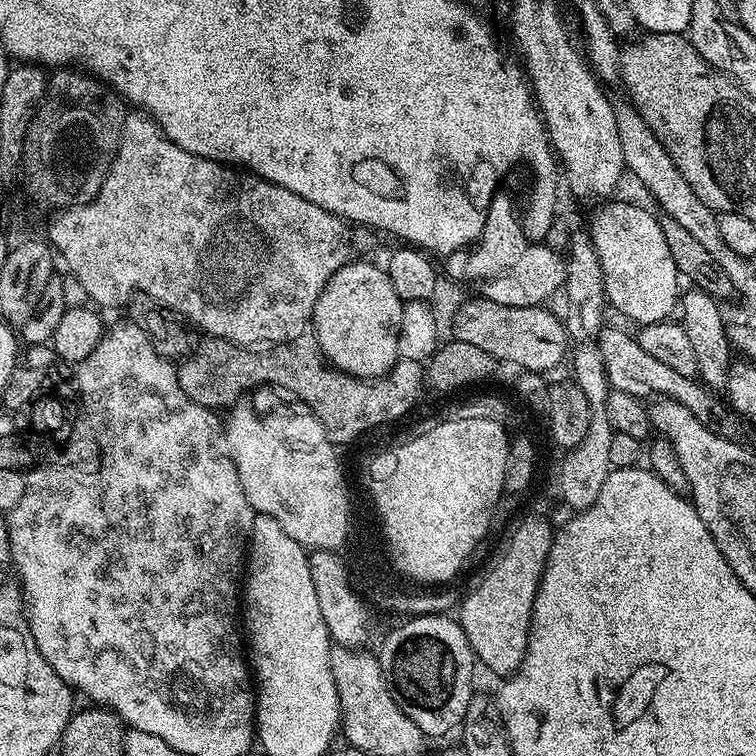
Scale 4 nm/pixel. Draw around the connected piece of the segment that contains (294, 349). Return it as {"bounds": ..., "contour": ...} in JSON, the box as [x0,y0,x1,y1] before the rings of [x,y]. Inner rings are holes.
{"bounds":[176,330,426,446],"contour":[[[308,330],[293,340],[271,345],[267,349],[268,356],[260,352],[263,351],[249,350],[228,340],[204,338],[200,349],[189,360],[179,361],[176,369],[178,382],[184,393],[198,402],[198,406],[213,410],[231,409],[243,397],[240,396],[243,392],[260,388],[263,384],[285,388],[308,407],[305,409],[316,417],[337,446],[358,439],[371,428],[380,428],[383,424],[402,419],[419,402],[426,389],[426,368],[418,361],[399,359],[385,376],[376,376],[370,381],[345,376],[329,364],[315,335]]]}

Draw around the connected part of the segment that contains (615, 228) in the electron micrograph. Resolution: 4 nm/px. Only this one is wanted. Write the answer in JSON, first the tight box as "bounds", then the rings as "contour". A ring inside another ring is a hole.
{"bounds":[590,199,678,326],"contour":[[[609,199],[597,207],[601,208],[593,214],[590,227],[598,262],[602,262],[604,294],[607,303],[611,307],[613,304],[636,326],[657,324],[659,320],[669,319],[673,315],[671,312],[675,313],[678,308],[678,273],[674,258],[670,258],[657,213],[647,212],[640,204],[616,199]]]}

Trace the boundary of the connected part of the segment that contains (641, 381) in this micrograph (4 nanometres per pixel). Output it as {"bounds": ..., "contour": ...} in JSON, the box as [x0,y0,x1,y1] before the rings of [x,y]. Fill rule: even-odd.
{"bounds":[598,326,746,441],"contour":[[[605,326],[601,328],[598,337],[602,362],[608,371],[609,389],[636,396],[639,400],[645,402],[653,398],[663,398],[665,401],[681,404],[698,418],[710,431],[717,432],[720,436],[725,436],[727,440],[739,441],[740,435],[746,431],[746,425],[731,407],[723,399],[720,400],[715,391],[709,388],[707,384],[700,383],[699,379],[691,376],[677,374],[676,371],[666,366],[663,362],[658,362],[658,358],[653,358],[651,354],[646,354],[642,350],[639,339],[628,332],[623,332],[620,328],[611,328]],[[651,396],[656,396],[652,397]]]}

